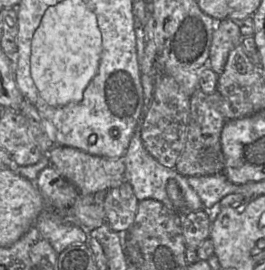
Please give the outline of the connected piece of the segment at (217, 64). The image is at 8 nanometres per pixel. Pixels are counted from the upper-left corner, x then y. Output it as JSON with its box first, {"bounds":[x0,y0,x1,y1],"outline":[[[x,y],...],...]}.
{"bounds":[208,20,243,74],"outline":[[[232,20],[216,22],[208,61],[208,66],[216,74],[222,74],[230,51],[240,45],[243,38],[237,22]]]}

